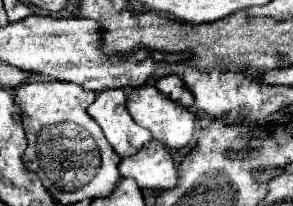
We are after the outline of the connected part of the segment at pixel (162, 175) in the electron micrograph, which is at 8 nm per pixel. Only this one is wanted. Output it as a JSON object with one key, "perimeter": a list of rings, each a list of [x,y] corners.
{"perimeter":[[[155,140],[143,146],[137,154],[123,158],[119,172],[123,178],[133,178],[143,190],[165,190],[177,182],[177,168],[171,152]]]}

